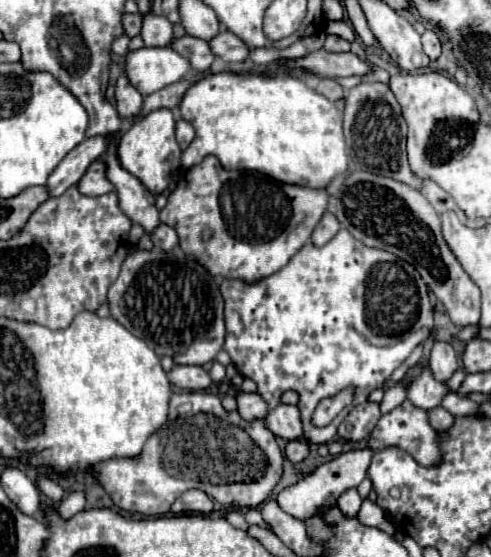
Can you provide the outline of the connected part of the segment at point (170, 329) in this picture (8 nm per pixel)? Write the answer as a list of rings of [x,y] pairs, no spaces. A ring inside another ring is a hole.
[[[173,249],[171,253],[133,251],[127,255],[117,281],[109,287],[109,311],[127,331],[145,339],[159,357],[169,355],[179,365],[205,365],[213,361],[225,341],[223,297],[219,285],[201,263],[183,255],[179,249]]]

